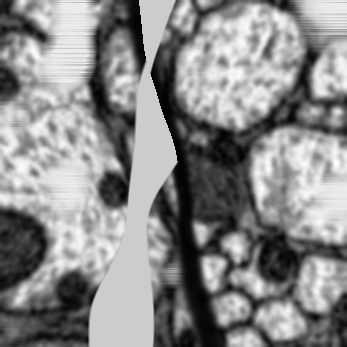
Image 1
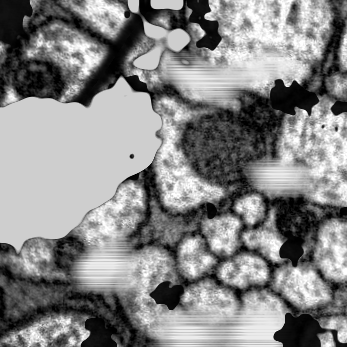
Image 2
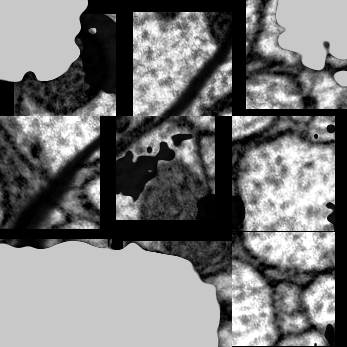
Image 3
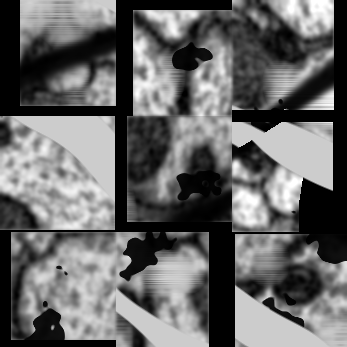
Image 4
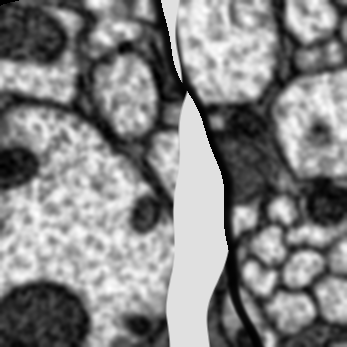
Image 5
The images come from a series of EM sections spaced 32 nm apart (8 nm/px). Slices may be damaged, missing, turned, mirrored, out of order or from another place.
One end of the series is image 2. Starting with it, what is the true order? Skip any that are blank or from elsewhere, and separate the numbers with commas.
2, 4, 1, 5, 3

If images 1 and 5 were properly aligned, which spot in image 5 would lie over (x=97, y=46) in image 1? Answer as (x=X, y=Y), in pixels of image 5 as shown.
(x=86, y=89)

